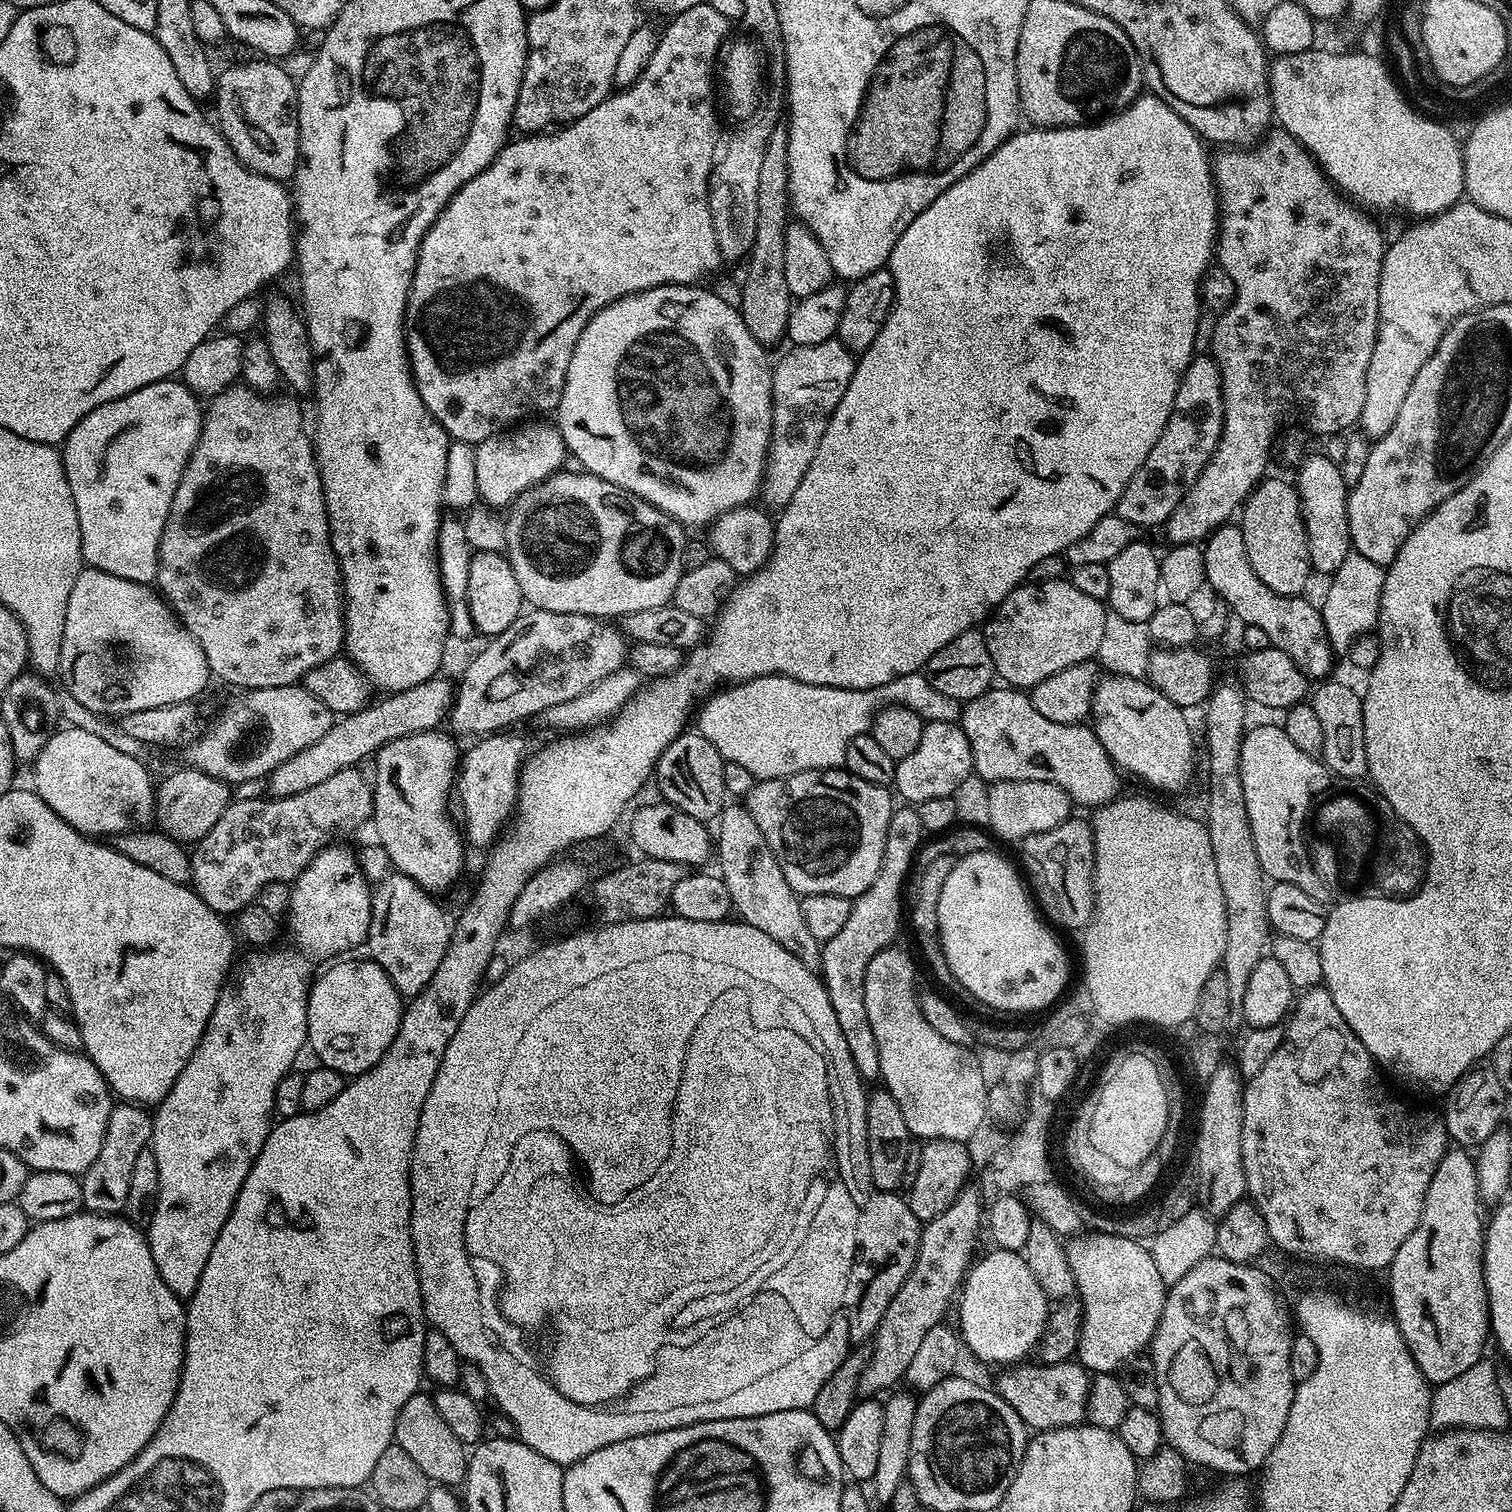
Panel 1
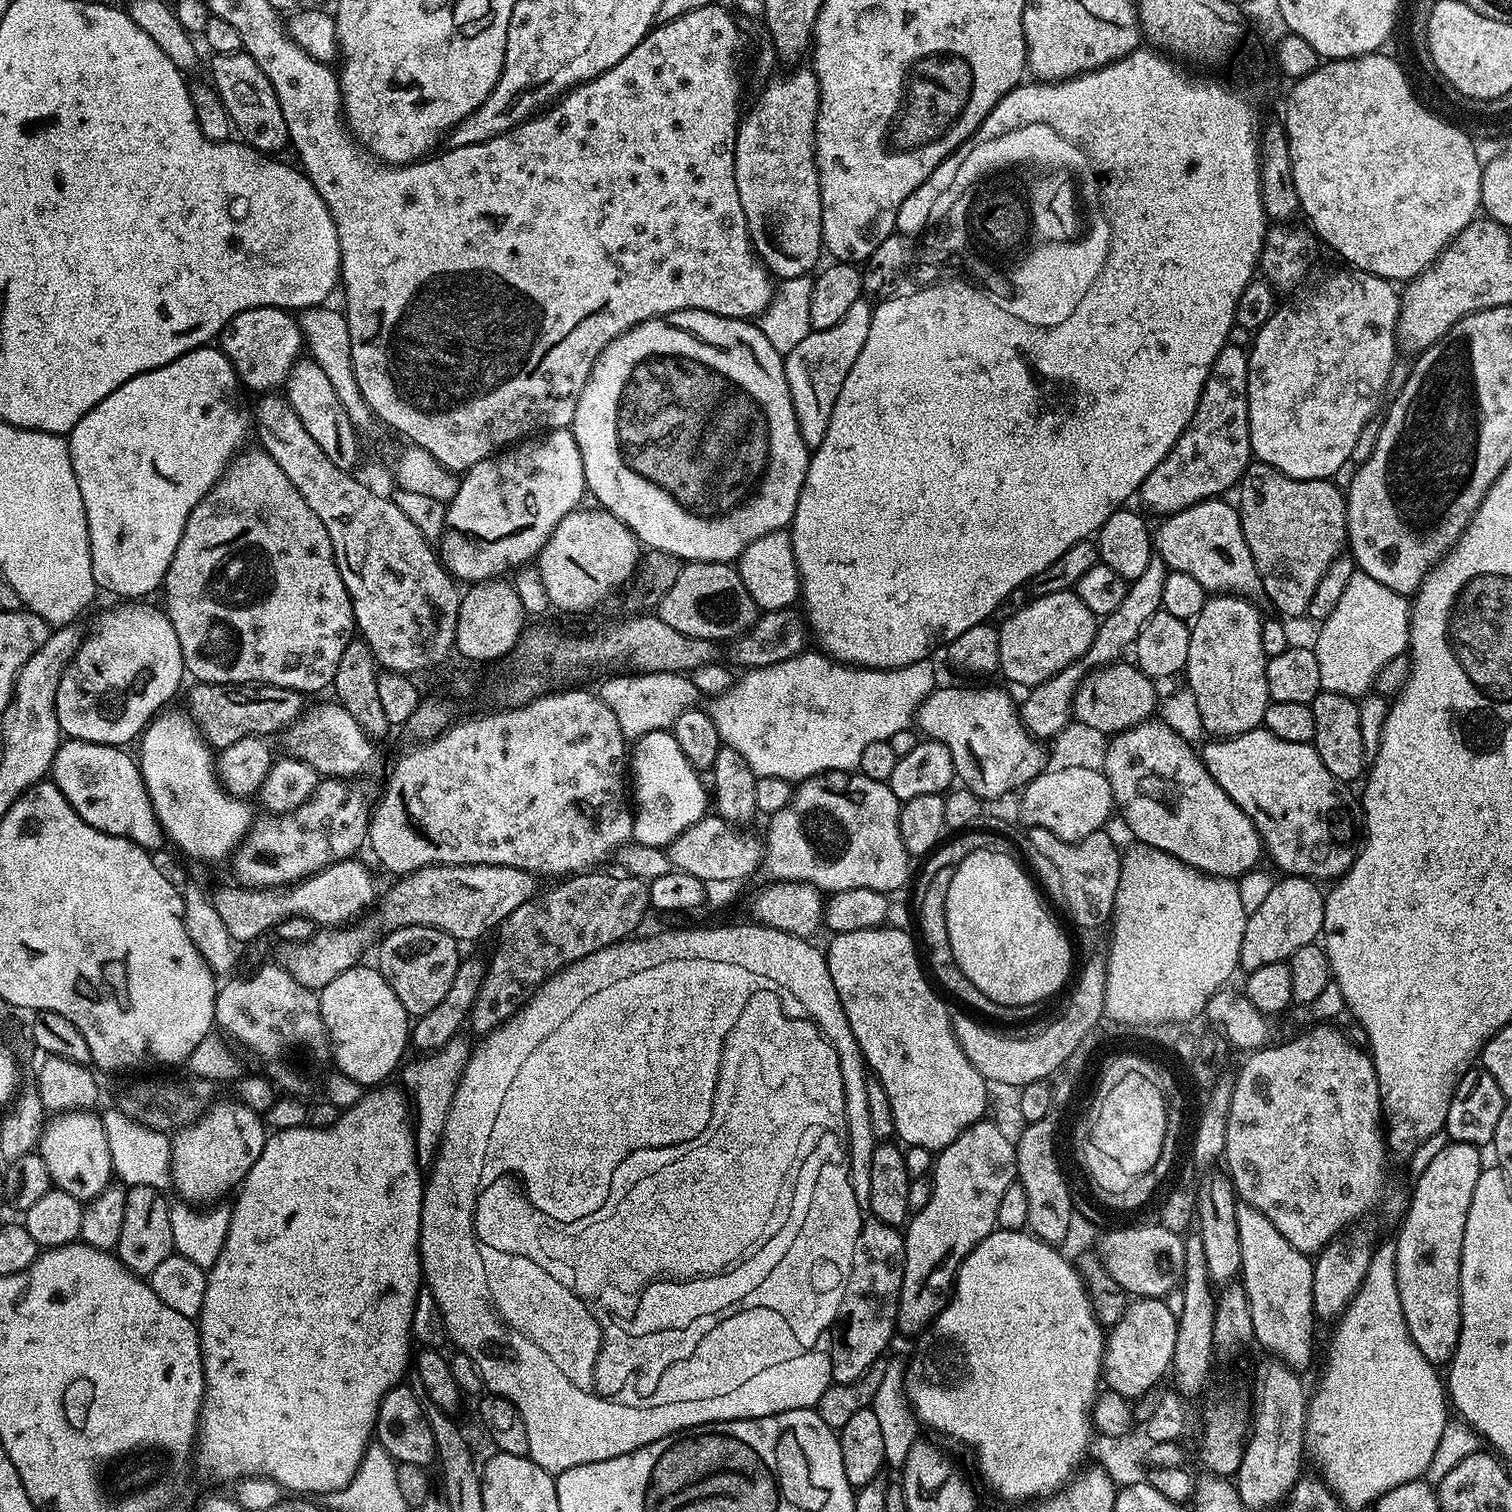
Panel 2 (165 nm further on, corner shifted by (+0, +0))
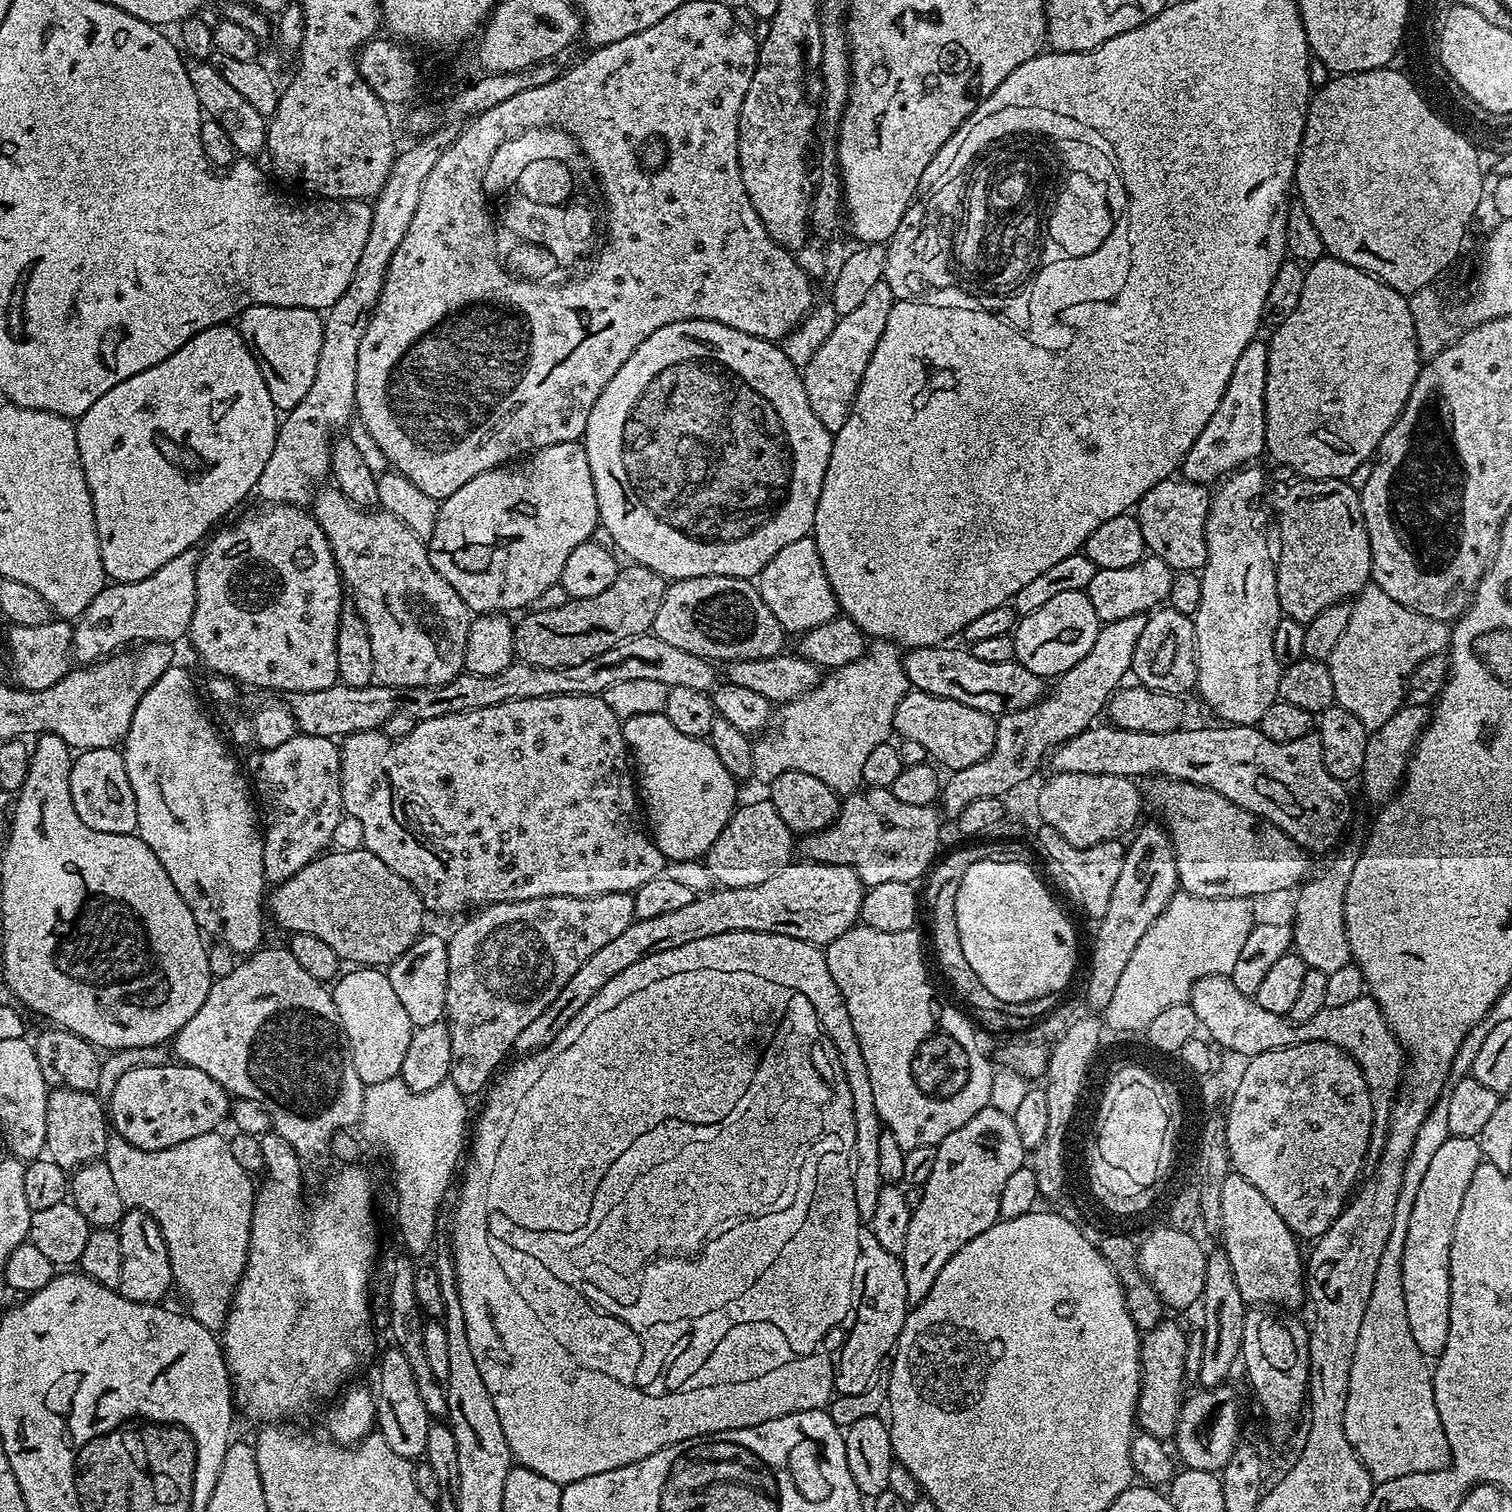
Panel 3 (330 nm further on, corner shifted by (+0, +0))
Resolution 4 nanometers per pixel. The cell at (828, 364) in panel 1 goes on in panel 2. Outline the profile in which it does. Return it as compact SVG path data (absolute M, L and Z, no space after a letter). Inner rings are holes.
M867 299L856 300L842 322L810 331L798 346L784 356L784 373L796 422L809 449L819 446L826 434L826 426L830 426L830 414L834 410L838 390L842 390L842 382L846 382L846 374L850 374L850 366L854 366L858 354L862 354L866 334L870 334L872 309L873 305Z

